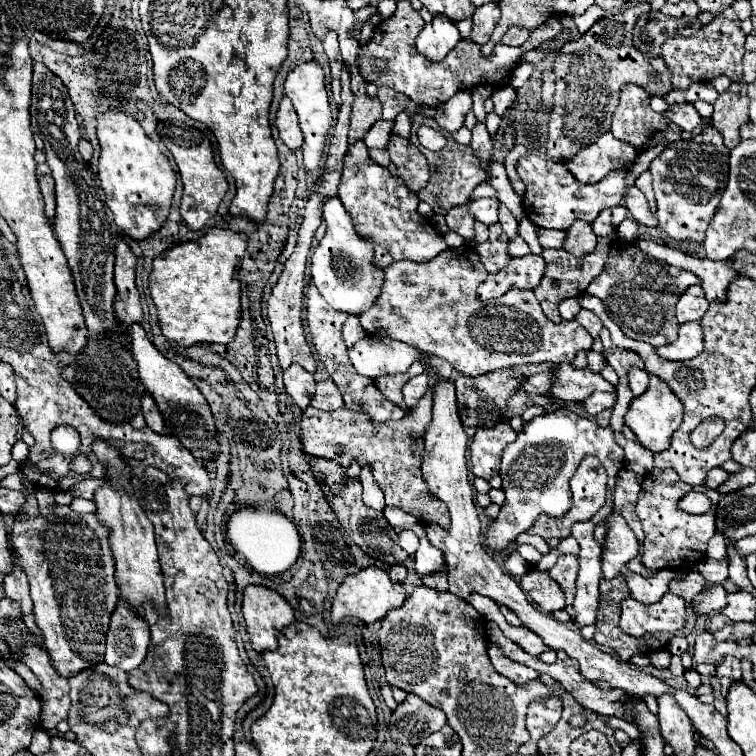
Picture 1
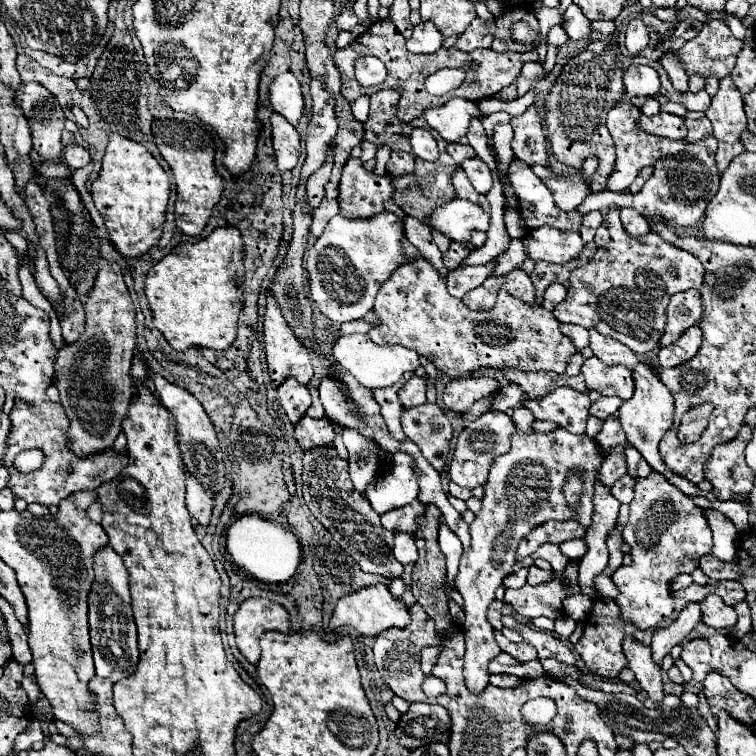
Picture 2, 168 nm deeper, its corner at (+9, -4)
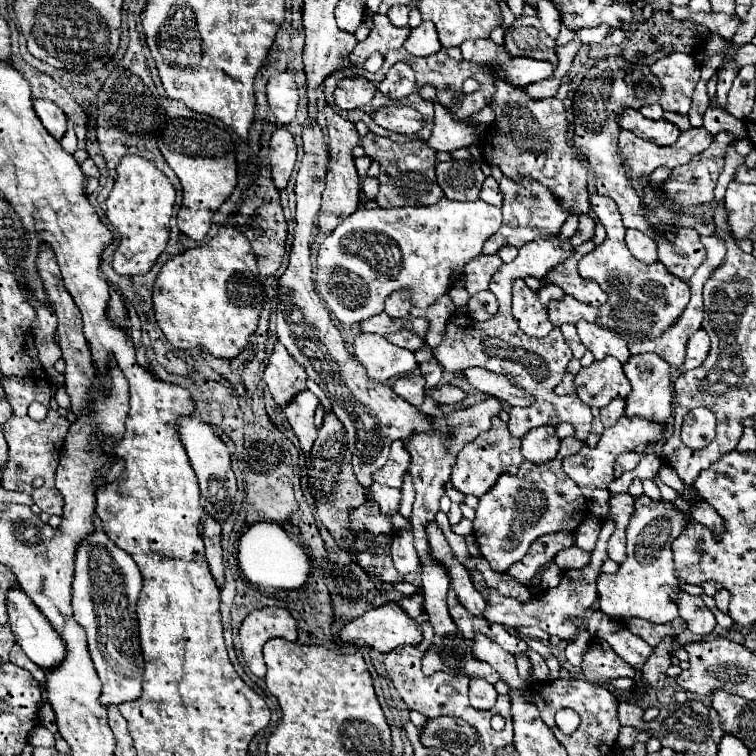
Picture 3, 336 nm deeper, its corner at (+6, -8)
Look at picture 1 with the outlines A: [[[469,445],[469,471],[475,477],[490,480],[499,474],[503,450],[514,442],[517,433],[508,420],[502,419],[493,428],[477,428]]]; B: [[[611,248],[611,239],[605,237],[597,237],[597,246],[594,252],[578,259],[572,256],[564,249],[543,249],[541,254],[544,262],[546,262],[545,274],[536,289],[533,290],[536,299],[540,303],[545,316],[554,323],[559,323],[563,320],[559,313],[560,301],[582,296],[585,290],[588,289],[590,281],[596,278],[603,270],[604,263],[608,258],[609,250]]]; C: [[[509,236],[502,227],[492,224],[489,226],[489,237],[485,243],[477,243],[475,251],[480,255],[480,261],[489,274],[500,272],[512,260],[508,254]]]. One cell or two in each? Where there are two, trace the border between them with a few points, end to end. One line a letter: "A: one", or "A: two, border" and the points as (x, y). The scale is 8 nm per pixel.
A: one
B: one
C: one

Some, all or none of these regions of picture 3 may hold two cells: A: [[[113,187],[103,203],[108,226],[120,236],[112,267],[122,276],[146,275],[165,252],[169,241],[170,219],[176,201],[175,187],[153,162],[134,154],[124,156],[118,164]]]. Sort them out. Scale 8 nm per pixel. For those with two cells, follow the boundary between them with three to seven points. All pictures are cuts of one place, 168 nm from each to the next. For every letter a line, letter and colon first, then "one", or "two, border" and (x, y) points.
A: one

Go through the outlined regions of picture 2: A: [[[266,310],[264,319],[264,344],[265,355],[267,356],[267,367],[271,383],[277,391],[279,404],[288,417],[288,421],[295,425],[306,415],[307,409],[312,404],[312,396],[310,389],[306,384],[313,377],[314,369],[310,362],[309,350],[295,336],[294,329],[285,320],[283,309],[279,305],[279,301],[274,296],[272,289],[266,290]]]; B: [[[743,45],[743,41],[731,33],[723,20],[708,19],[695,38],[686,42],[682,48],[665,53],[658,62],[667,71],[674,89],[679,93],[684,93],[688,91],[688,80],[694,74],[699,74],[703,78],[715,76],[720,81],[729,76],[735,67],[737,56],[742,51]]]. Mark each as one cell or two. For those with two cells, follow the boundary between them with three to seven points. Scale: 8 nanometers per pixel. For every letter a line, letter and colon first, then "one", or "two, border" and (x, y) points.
A: two, border (305, 385), (294, 377), (287, 377), (276, 389)
B: two, border (669, 52), (679, 60), (689, 76)

